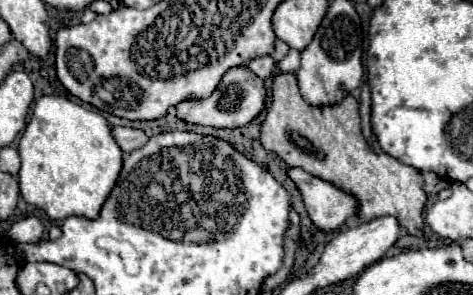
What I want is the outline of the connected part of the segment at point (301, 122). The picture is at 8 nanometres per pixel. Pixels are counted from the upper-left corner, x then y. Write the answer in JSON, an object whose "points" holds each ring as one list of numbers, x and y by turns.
{"points":[[282,73,278,77,274,77,274,87,272,87,272,107,262,123,262,145,266,149,276,151,288,167,302,167,304,171,312,173,318,179,324,179,332,185,336,185,338,189,350,193,356,197,358,201,358,219,362,223,368,223,376,217,382,215,392,215,400,221,400,225,406,229,408,235,414,237,424,237,424,205,426,205,426,193,424,193,424,179,422,173,410,165,400,163,398,159,390,157,390,155,378,155,364,139,362,129,360,129,360,111,358,111,358,101,348,95,340,105,332,105,332,107,312,107,308,105,302,95,300,89,296,85,296,77,290,73]]}

